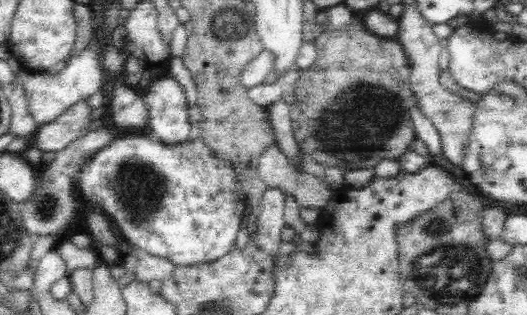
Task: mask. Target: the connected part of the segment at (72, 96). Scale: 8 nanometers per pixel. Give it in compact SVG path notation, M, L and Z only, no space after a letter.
M101 34L93 35L88 45L67 60L67 65L58 73L51 75L45 70L27 71L20 69L16 75L27 95L27 107L37 126L41 126L61 116L70 106L86 100L104 87L107 71L101 64Z

